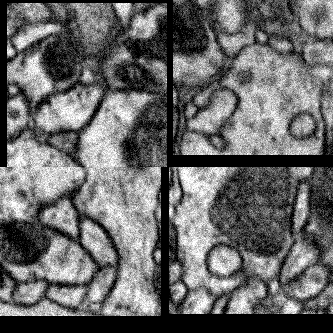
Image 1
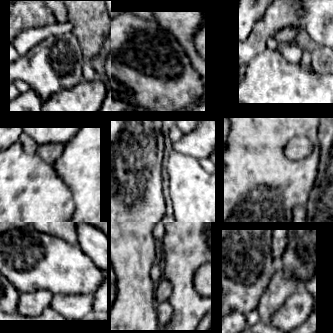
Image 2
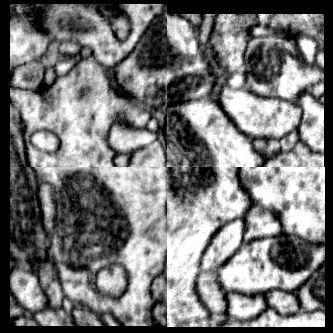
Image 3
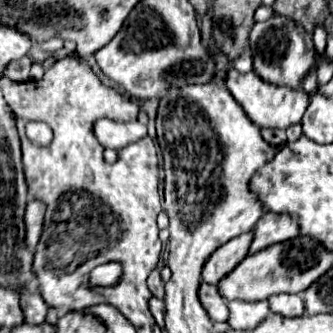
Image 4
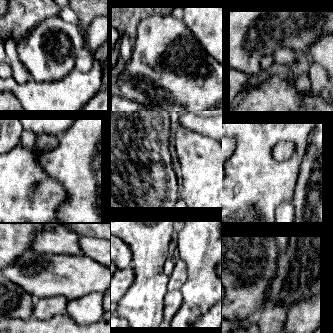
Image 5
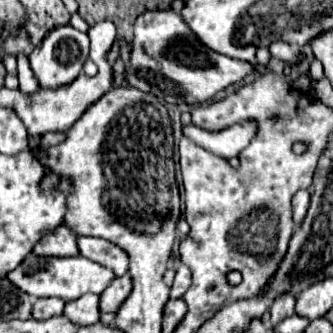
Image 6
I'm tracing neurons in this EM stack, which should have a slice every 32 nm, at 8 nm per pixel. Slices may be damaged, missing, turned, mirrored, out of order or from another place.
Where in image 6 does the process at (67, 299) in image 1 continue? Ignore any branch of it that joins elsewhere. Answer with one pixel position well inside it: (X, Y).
(85, 311)

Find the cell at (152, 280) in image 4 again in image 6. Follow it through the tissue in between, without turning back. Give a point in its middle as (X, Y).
(182, 282)

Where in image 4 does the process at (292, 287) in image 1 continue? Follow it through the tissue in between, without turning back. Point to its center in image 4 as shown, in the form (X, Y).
(2, 304)

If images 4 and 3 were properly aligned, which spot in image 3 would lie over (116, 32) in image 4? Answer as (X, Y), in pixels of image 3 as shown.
(131, 48)

